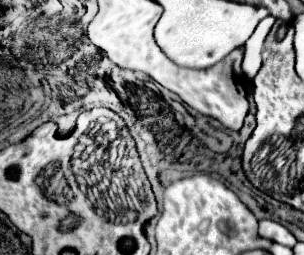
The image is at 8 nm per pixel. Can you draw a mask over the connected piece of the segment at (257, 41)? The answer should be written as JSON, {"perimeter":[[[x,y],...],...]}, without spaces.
{"perimeter":[[[268,17],[268,19],[260,21],[254,35],[246,43],[246,55],[244,55],[242,69],[244,69],[244,75],[248,79],[254,79],[254,75],[262,67],[262,45],[264,45],[264,39],[266,39],[266,31],[270,31],[272,23],[274,23],[274,17]]]}

